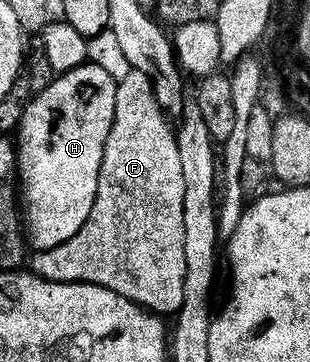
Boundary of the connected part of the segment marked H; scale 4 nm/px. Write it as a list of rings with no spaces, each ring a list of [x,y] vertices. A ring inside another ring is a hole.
[[[65,21],[53,23],[46,25],[40,40],[51,69],[66,74],[27,104],[16,134],[24,233],[29,248],[40,253],[68,243],[88,223],[118,98],[116,81],[103,67],[87,63],[87,38]]]

